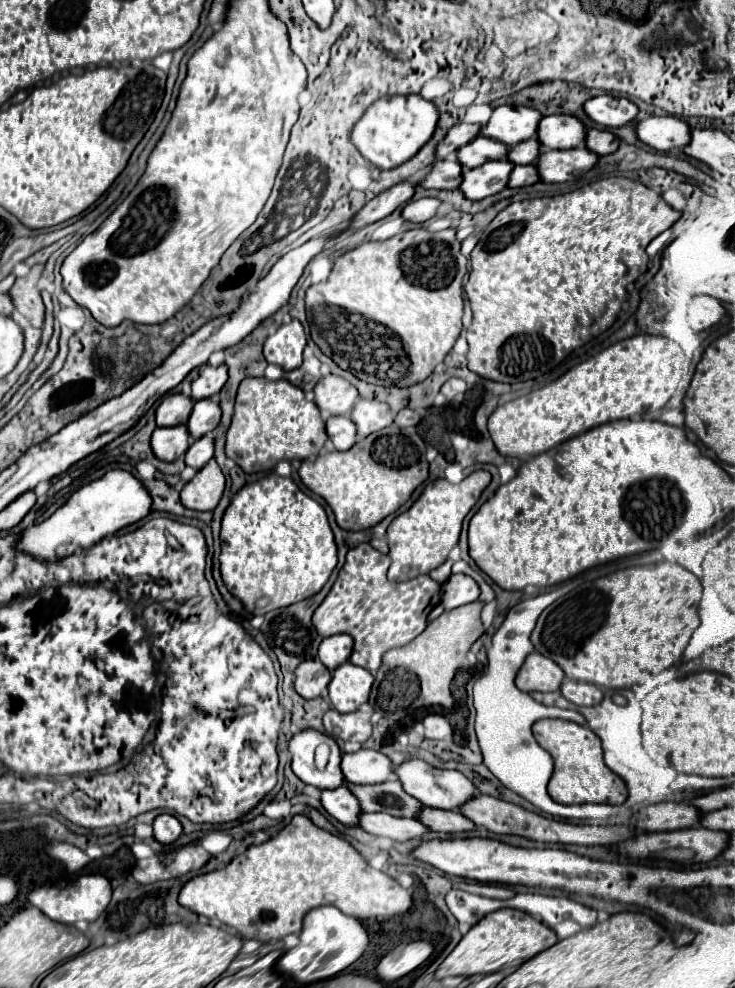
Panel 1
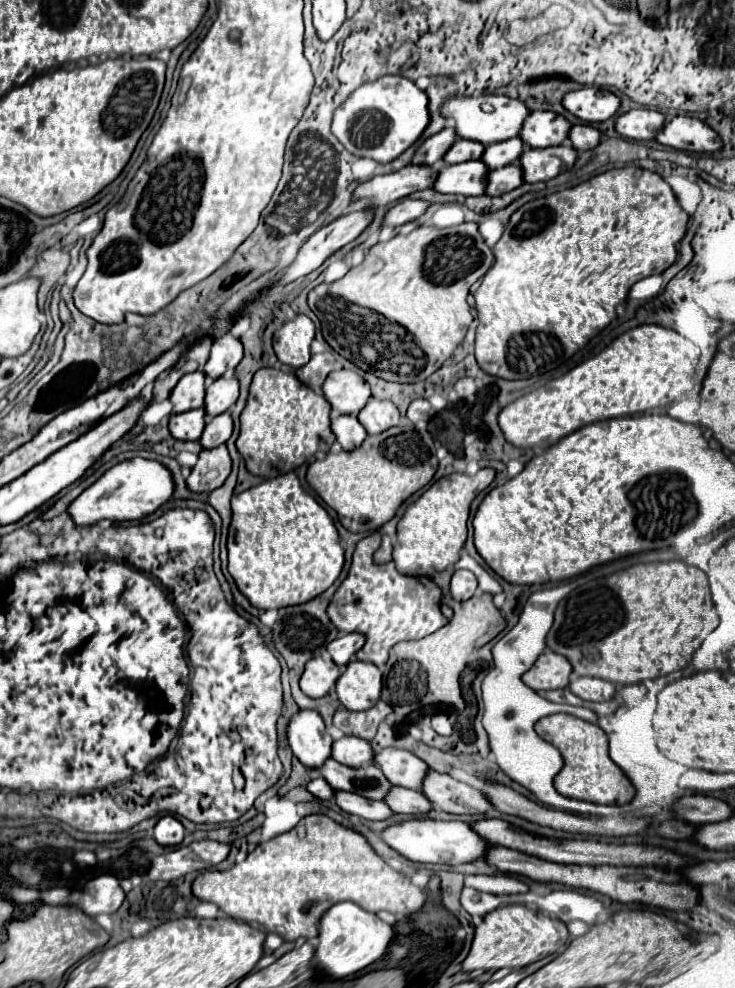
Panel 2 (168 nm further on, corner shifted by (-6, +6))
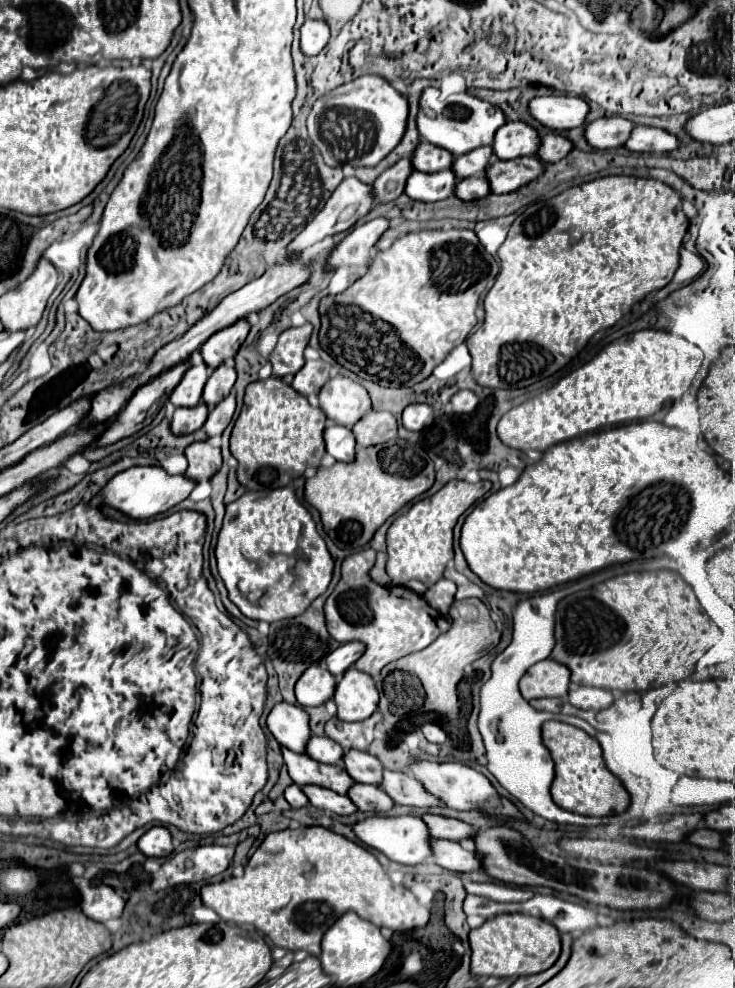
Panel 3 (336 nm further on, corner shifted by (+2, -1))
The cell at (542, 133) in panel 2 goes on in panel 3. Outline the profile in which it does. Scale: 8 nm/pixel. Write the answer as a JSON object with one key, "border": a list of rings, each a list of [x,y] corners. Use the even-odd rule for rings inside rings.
{"border":[[[509,121],[501,129],[497,129],[491,147],[497,159],[517,159],[523,155],[533,155],[537,151],[539,135],[533,127],[521,121]]]}

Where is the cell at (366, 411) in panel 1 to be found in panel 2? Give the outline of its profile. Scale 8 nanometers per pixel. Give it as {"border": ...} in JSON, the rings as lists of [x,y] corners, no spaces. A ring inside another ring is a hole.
{"border":[[[371,398],[359,412],[359,420],[363,422],[367,434],[379,434],[391,426],[397,426],[399,418],[399,410],[393,406],[393,402],[377,398]]]}

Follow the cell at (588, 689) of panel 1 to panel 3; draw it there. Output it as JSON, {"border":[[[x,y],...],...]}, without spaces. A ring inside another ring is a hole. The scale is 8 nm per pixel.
{"border":[[[571,687],[567,695],[569,703],[579,709],[605,709],[613,703],[613,693],[597,687]]]}

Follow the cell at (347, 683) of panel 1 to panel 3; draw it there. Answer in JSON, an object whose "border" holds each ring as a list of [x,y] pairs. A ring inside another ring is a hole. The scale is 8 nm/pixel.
{"border":[[[349,667],[335,689],[333,701],[337,703],[337,717],[341,721],[363,721],[377,709],[379,693],[367,673]]]}

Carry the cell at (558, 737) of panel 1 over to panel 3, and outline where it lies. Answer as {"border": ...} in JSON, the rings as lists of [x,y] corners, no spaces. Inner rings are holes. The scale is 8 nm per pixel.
{"border":[[[549,721],[543,725],[543,743],[551,751],[551,757],[555,761],[551,797],[559,807],[593,817],[617,815],[629,807],[629,793],[623,787],[623,783],[607,769],[597,739],[589,737],[583,729],[577,729],[569,723]]]}

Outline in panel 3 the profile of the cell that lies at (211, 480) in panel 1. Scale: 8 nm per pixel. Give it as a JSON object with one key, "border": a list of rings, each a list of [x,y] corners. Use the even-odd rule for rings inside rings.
{"border":[[[199,441],[185,449],[185,457],[189,461],[189,467],[185,471],[185,477],[193,481],[209,479],[213,477],[221,467],[221,449],[213,445],[211,441]]]}

